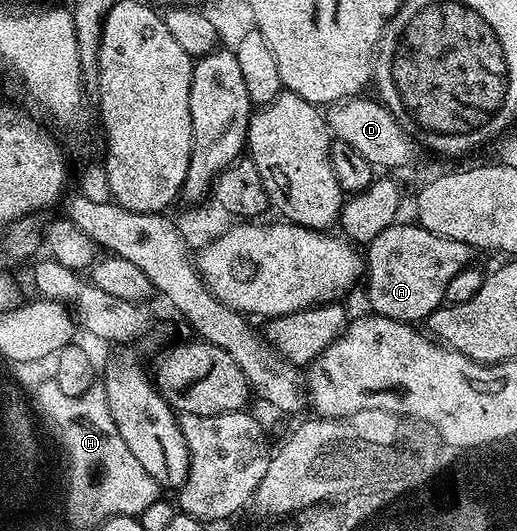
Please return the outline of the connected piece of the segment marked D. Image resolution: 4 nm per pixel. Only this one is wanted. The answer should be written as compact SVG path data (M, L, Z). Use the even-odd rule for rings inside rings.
M357 95L341 101L329 108L326 113L328 132L338 141L350 143L366 163L380 171L396 171L408 165L416 157L418 145L415 140L400 126L399 121L385 105L368 95Z

